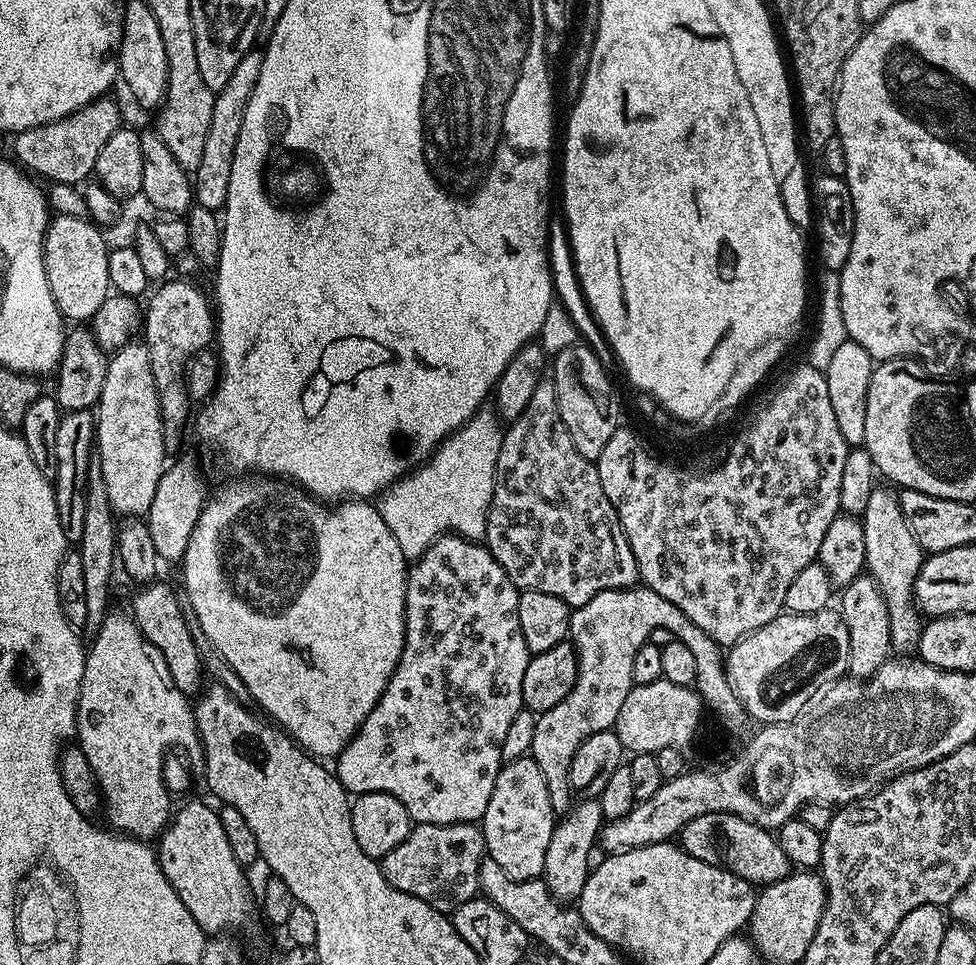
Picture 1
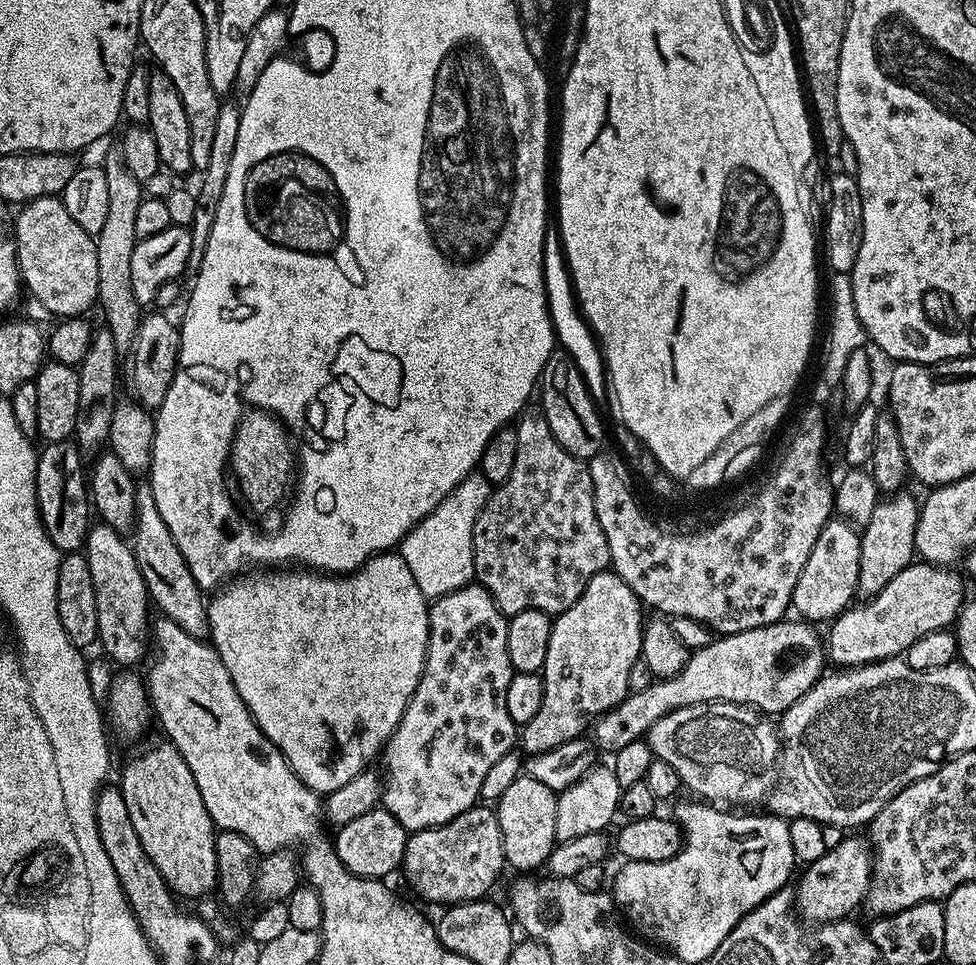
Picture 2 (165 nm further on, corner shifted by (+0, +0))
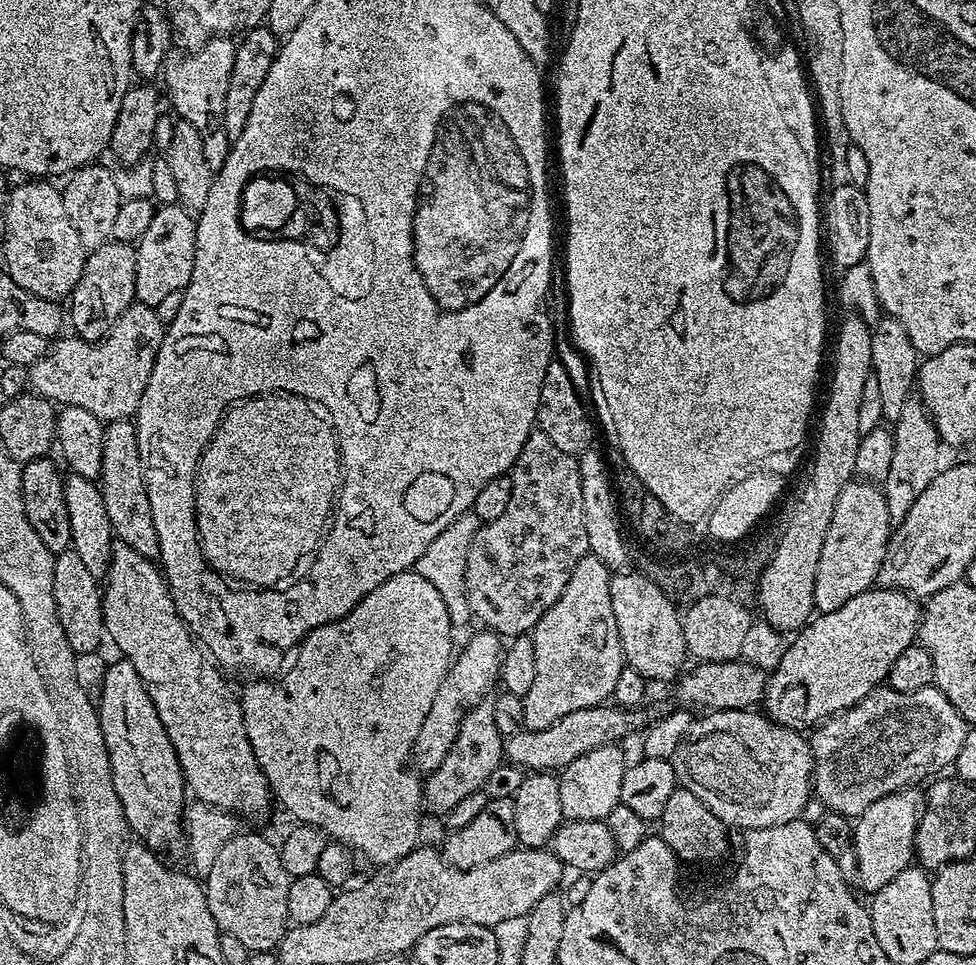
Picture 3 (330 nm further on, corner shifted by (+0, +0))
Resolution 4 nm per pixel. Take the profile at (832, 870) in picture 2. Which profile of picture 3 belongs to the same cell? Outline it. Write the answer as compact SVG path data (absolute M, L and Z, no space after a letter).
M915 787L900 788L897 792L886 794L886 798L878 798L874 806L866 806L866 810L855 821L852 843L857 854L857 881L868 894L875 894L890 878L902 874L913 863L916 852L916 827L920 824L922 796L916 793Z

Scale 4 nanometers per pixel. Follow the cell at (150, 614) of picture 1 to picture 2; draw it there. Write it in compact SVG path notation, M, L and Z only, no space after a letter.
M96 522L91 525L88 529L88 539L84 541L83 553L87 556L88 561L90 562L90 578L94 581L94 602L98 605L98 644L99 647L104 647L104 652L112 660L117 660L120 663L120 666L132 666L132 663L143 654L144 651L149 651L150 648L150 620L148 624L148 608L150 612L150 601L148 598L148 587L146 582L142 578L142 570L138 570L138 562L134 558L131 547L127 543L124 544L121 537L113 530L113 528L103 522Z

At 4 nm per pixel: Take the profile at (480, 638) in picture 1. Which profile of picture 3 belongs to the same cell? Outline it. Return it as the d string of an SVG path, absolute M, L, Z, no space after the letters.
M481 702L464 716L462 726L458 730L458 738L446 754L446 762L438 766L438 770L427 773L423 781L424 804L432 807L440 814L447 814L466 794L474 794L481 791L490 778L490 773L504 760L505 737L501 736L497 723L494 720L494 710L492 704Z

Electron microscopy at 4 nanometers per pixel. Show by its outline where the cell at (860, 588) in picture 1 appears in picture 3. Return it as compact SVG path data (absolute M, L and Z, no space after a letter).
M916 398L908 399L902 406L902 414L898 414L891 434L894 438L894 458L890 461L890 471L886 474L882 491L886 498L889 518L893 525L898 525L902 522L902 518L906 518L906 514L910 514L910 506L918 502L922 490L926 490L926 486L930 486L930 482L934 482L934 478L942 470L942 463L940 464L942 441L934 422L928 416L928 411Z

